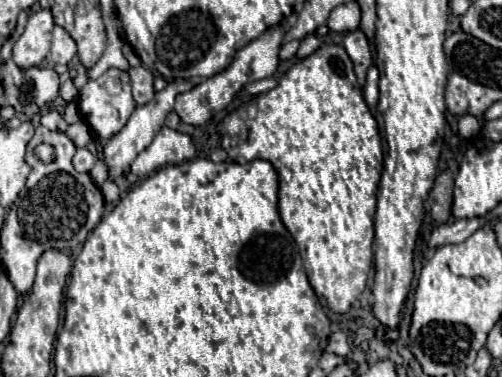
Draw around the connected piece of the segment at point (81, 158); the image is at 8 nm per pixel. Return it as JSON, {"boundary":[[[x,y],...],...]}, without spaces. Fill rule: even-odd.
{"boundary":[[[77,149],[75,157],[73,157],[73,167],[79,171],[79,173],[89,173],[91,167],[95,165],[95,155],[89,151],[89,149]]]}

